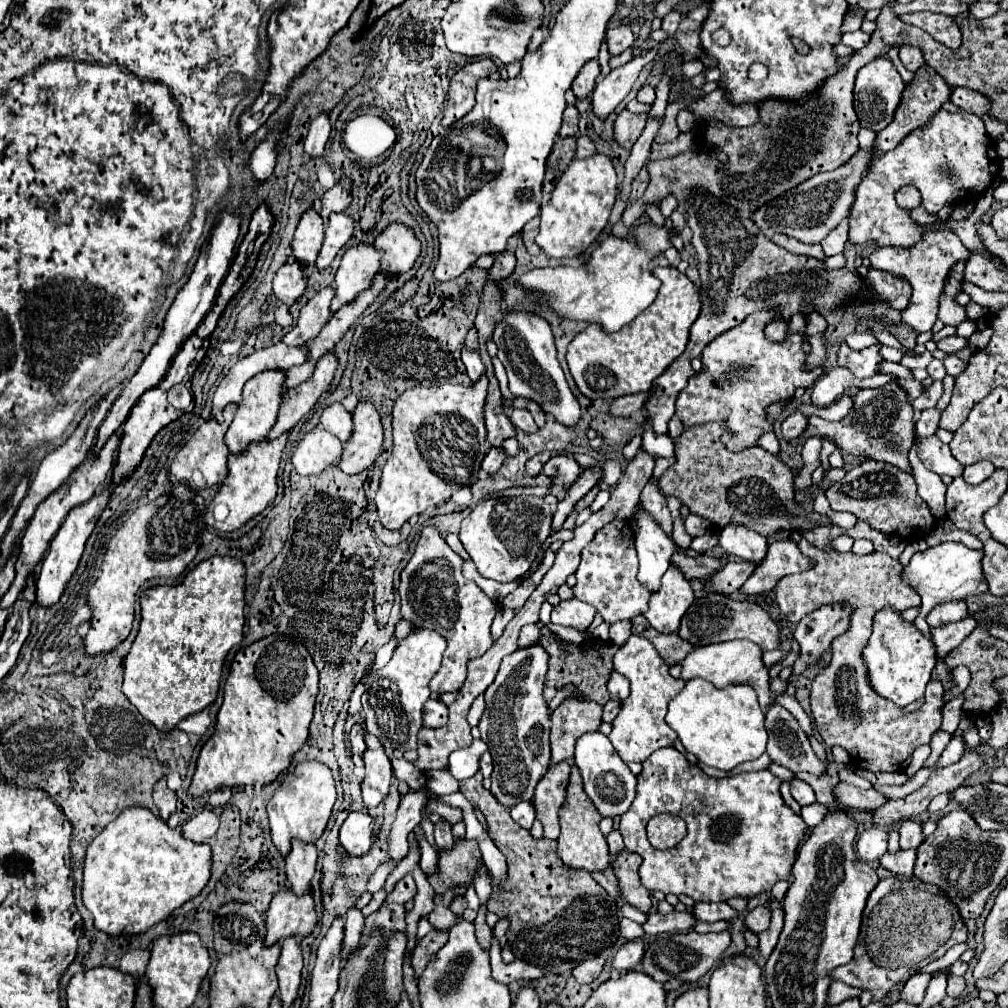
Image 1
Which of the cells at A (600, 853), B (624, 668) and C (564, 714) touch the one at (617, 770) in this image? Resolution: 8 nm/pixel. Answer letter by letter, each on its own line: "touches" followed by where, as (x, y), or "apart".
A: touches (586, 793)
B: touches (615, 750)
C: touches (579, 737)

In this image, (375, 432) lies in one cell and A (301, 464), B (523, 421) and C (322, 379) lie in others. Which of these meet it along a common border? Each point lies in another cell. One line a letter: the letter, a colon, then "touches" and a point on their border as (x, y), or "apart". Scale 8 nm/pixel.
A: touches (341, 455)
B: apart
C: apart

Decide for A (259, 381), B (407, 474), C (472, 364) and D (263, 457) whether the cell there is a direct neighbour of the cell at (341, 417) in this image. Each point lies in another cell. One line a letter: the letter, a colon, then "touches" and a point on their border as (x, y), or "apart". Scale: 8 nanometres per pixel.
A: apart
B: apart
C: apart
D: apart

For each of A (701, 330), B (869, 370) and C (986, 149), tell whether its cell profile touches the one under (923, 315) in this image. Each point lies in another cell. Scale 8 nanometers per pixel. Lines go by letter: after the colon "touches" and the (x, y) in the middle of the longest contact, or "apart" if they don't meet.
A: touches (898, 278)
B: apart
C: touches (904, 247)

